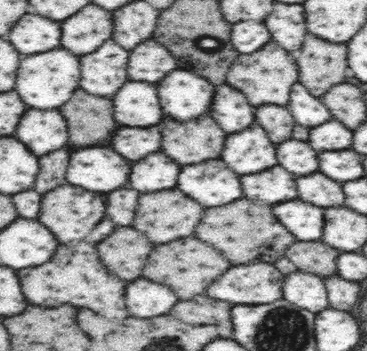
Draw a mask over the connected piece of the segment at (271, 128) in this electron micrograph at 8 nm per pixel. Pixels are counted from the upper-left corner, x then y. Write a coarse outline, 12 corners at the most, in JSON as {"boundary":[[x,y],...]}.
{"boundary":[[283,106],[257,108],[257,122],[275,144],[293,138],[295,120]]}

